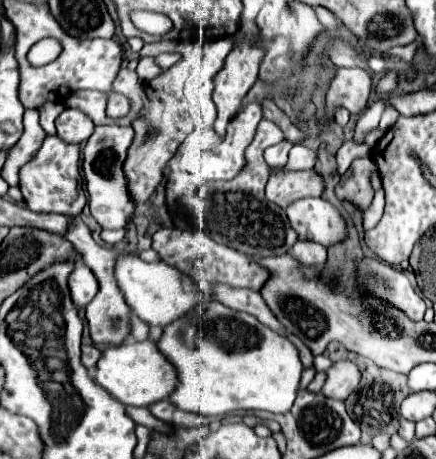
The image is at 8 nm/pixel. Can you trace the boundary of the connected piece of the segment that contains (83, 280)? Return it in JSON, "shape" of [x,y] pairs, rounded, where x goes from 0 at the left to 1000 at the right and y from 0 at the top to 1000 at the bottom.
{"shape":[[[174,577],[174,586],[165,590],[165,603],[156,608],[161,621],[161,638],[165,638],[165,656],[179,669],[197,669],[216,643],[225,638],[225,612],[216,603],[216,595],[193,577]]]}

